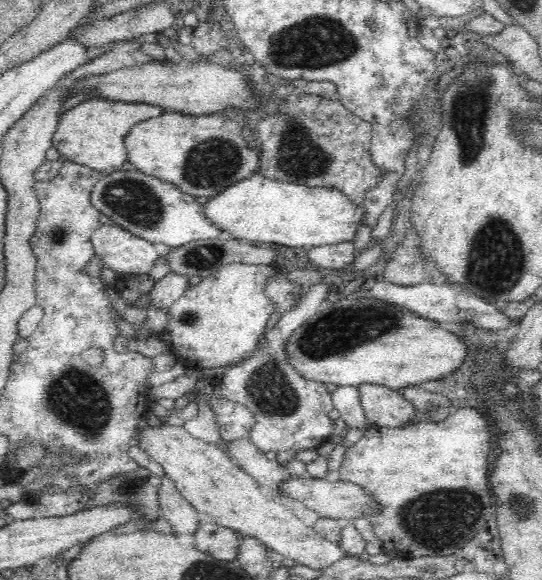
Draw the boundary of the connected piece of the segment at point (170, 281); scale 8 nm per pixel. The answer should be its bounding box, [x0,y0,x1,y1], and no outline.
[146,272,190,310]

